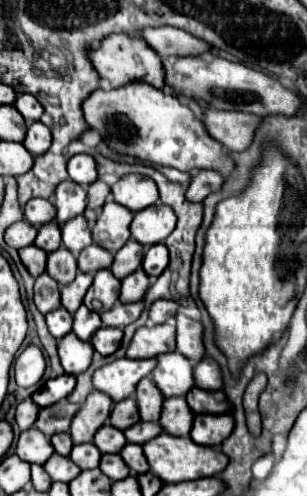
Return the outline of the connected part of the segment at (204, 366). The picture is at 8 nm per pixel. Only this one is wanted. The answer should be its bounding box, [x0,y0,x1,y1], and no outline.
[194,356,222,390]

